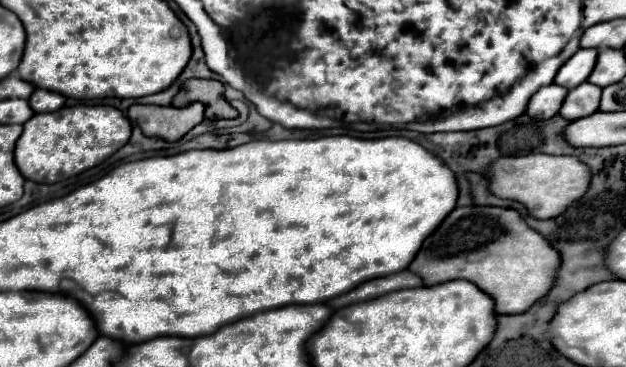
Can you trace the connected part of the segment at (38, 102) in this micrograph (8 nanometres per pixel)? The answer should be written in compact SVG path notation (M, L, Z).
M35 89L33 95L29 97L29 103L33 107L35 113L43 113L43 111L57 111L63 103L65 97L55 93L55 91L47 91L47 89Z

